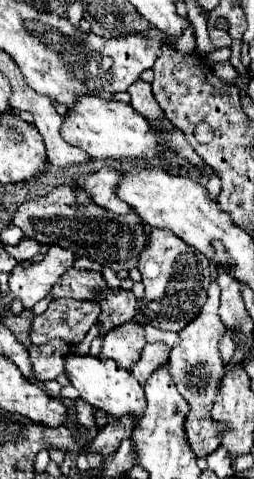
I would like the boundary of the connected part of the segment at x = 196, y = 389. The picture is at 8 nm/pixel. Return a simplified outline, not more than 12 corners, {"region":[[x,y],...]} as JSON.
{"region":[[222,246],[210,262],[208,300],[170,350],[170,374],[190,404],[186,436],[198,458],[222,442],[212,406],[224,378],[218,350]]}

